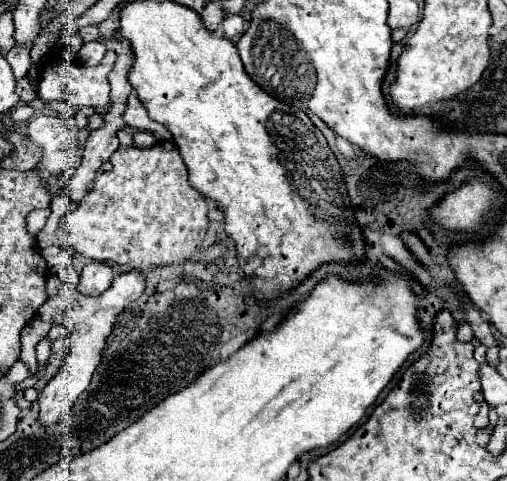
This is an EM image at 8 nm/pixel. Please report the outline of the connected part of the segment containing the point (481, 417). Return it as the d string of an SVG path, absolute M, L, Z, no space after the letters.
M482 390L475 394L475 398L480 404L480 411L475 417L474 426L475 428L481 430L489 424L489 407L487 402L483 398Z

